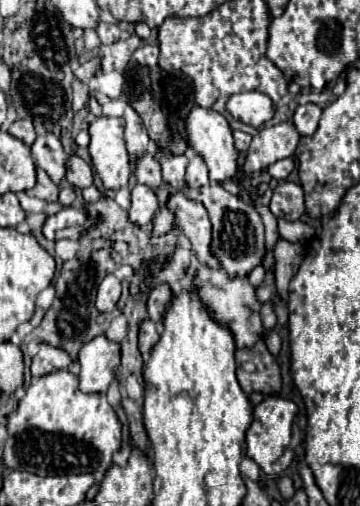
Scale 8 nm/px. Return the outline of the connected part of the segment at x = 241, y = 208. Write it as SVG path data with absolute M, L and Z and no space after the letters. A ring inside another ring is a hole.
M155 151L157 159L161 161L161 169L163 169L163 179L179 189L185 197L199 201L207 213L209 219L213 223L213 243L215 243L215 255L219 255L219 261L223 263L223 269L229 273L229 277L245 277L249 275L257 265L261 265L263 255L265 255L265 237L263 237L263 221L261 215L255 211L255 207L251 203L245 203L243 199L231 195L229 191L225 191L223 187L215 187L215 185L205 185L199 189L193 189L187 185L185 181L185 167L187 167L187 157L185 155L163 155L163 151Z

